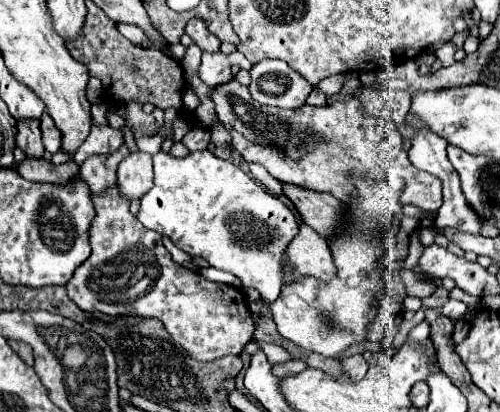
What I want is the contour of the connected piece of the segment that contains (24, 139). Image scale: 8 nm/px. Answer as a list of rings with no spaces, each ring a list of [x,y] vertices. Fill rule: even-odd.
[[[20,119],[16,145],[26,153],[26,157],[42,157],[44,145],[40,141],[40,121],[38,119]]]

